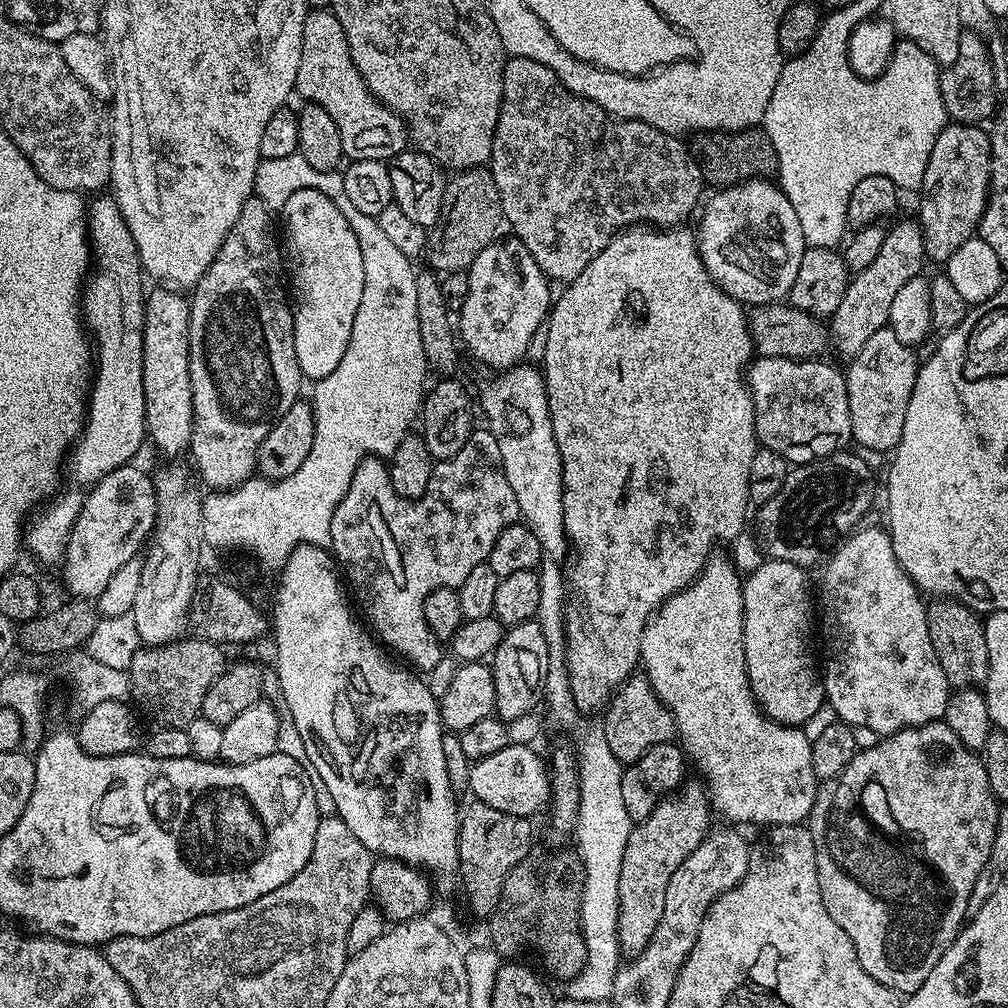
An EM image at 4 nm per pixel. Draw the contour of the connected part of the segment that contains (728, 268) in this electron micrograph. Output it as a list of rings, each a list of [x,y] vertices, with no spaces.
[[[764,178],[746,180],[730,188],[713,191],[707,197],[700,216],[698,247],[704,269],[723,292],[730,294],[745,306],[775,304],[783,301],[794,286],[798,266],[802,266],[802,254],[806,247],[806,233],[798,226],[798,214],[790,206],[790,198],[775,183]]]

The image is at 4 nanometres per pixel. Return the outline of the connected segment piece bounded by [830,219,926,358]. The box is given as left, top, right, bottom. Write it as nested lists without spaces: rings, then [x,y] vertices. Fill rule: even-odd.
[[[912,219],[900,220],[896,225],[891,225],[886,234],[886,242],[882,242],[882,251],[874,257],[874,262],[870,262],[870,266],[866,266],[866,270],[855,273],[849,279],[842,303],[830,317],[831,341],[833,338],[837,350],[845,358],[857,356],[862,346],[870,342],[870,334],[889,327],[890,306],[893,305],[893,299],[906,282],[924,272],[922,271],[924,264],[926,265],[924,239],[919,223]]]

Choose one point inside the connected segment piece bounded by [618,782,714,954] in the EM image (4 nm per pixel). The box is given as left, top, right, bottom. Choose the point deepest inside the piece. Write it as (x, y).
(659, 844)

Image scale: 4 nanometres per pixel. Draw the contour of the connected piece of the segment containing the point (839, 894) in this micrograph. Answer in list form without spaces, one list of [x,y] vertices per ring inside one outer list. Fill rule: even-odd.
[[[943,722],[923,724],[917,728],[904,728],[881,739],[878,746],[870,746],[857,751],[856,756],[842,770],[835,780],[829,780],[817,791],[812,814],[806,821],[806,827],[812,832],[814,850],[816,851],[816,873],[818,886],[822,894],[822,902],[826,902],[826,910],[830,918],[846,930],[850,942],[854,942],[854,950],[858,954],[858,962],[862,962],[862,970],[870,974],[882,986],[892,989],[897,994],[911,994],[930,978],[930,970],[938,966],[938,958],[946,954],[946,950],[956,941],[956,935],[966,923],[970,890],[974,890],[974,882],[978,874],[982,874],[982,866],[986,866],[986,858],[990,858],[990,846],[994,846],[994,834],[998,826],[998,814],[1001,805],[992,793],[990,782],[986,778],[983,759],[973,749],[968,748],[950,726]]]

